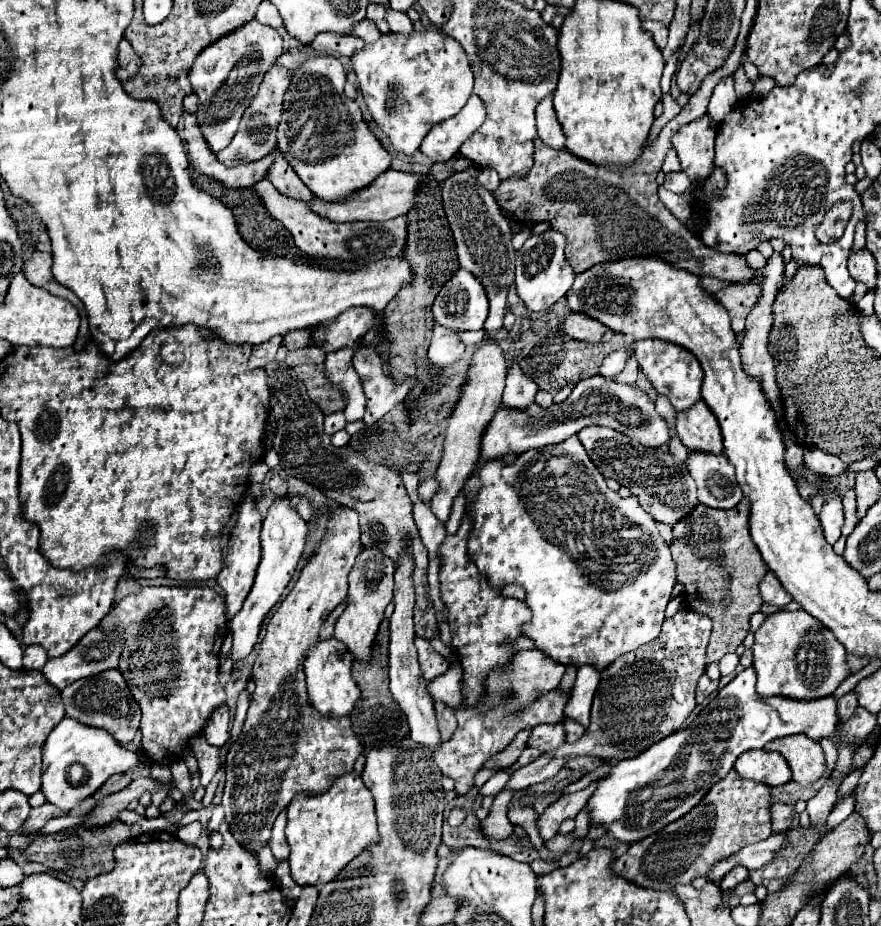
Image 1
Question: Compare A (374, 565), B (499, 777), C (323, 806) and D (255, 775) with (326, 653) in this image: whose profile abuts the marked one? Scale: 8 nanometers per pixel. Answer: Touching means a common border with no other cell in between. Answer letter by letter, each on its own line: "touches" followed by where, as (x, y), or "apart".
A: touches (345, 646)
B: apart
C: apart
D: touches (306, 688)

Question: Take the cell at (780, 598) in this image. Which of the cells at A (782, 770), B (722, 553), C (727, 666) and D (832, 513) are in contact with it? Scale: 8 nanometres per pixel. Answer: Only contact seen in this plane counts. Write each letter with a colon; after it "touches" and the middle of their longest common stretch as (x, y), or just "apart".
A: apart
B: touches (759, 585)
C: apart
D: apart

